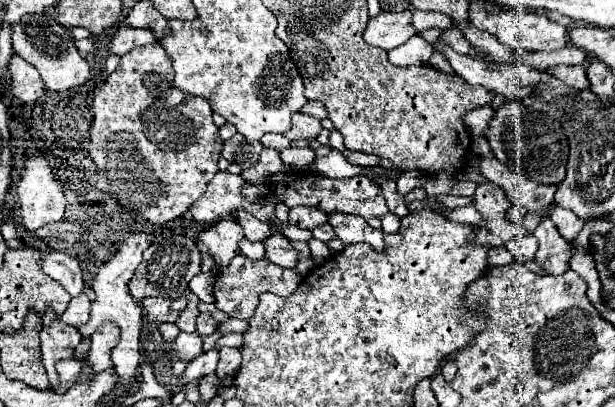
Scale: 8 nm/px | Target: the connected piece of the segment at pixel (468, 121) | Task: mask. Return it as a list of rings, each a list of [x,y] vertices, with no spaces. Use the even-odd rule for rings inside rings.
[[[492,105],[476,107],[476,109],[472,109],[472,111],[468,111],[468,113],[464,115],[464,125],[468,127],[468,131],[470,131],[472,135],[484,135],[486,125],[488,125],[488,121],[492,119],[492,113],[494,113]]]

